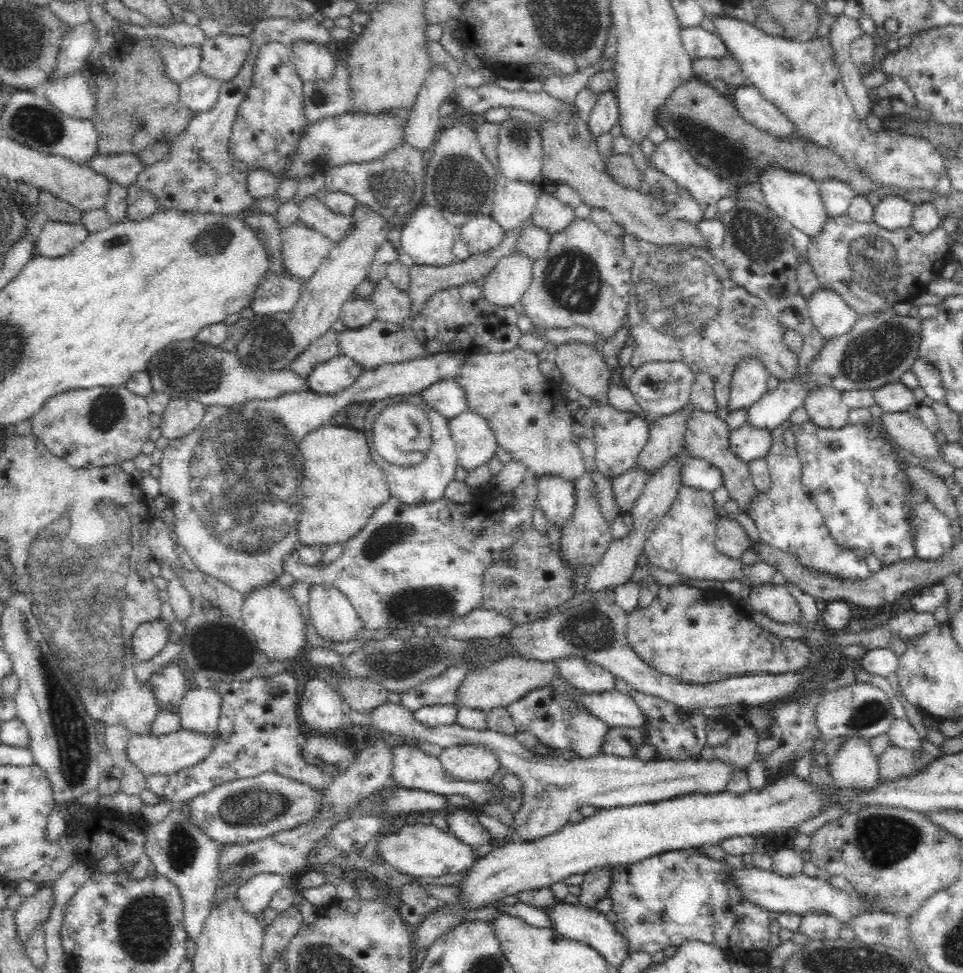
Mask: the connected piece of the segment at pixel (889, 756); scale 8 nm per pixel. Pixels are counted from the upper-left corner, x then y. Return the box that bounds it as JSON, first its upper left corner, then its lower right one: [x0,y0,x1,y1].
[878,745,937,782]

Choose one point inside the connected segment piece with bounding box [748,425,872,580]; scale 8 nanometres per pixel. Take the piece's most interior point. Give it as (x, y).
(786, 518)

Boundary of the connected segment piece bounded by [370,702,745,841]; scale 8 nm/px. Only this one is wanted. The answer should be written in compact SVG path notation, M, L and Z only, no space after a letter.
M387 702L370 710L370 719L373 728L378 734L383 731L404 737L407 741L414 737L420 742L438 745L442 749L454 746L472 744L476 746L486 747L493 752L499 760L499 765L508 773L514 773L522 781L522 802L519 810L512 814L511 826L514 828L515 840L529 841L541 839L557 830L560 830L569 821L570 813L578 810L581 806L590 805L599 809L609 809L617 806L632 806L633 804L646 804L658 802L661 800L670 800L670 798L678 798L684 794L694 794L694 792L703 792L704 794L718 794L718 792L726 791L726 785L732 774L740 774L740 770L745 768L730 765L722 760L714 758L714 760L706 760L701 756L692 757L682 760L674 759L650 759L642 760L636 757L619 757L611 754L600 753L592 756L592 758L572 757L569 760L562 757L552 755L535 754L532 748L526 747L520 741L520 736L509 736L492 730L473 730L466 729L458 724L439 725L435 728L429 728L420 725L420 722L414 720L413 712L400 704Z

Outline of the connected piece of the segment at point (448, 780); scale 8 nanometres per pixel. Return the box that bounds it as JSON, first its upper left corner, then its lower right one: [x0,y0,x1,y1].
[389,743,504,806]

